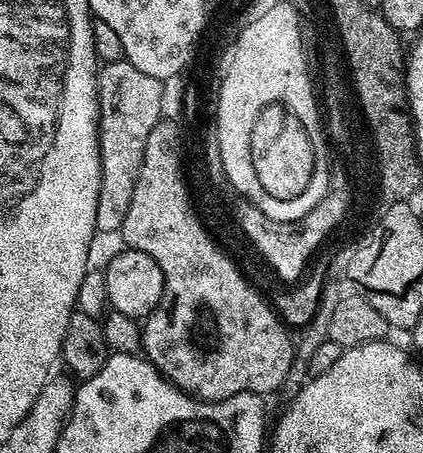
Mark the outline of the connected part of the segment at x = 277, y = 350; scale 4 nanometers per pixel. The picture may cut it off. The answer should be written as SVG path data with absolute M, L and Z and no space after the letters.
M161 121L158 125L154 125L154 129L150 129L150 137L146 137L146 153L142 157L142 169L138 173L138 181L134 185L134 197L130 197L130 210L126 212L126 221L122 221L122 225L119 229L119 234L121 236L124 235L124 243L123 246L125 248L131 249L133 251L141 251L142 253L146 253L146 257L154 257L154 261L158 261L158 269L162 269L162 273L164 274L164 292L162 293L162 297L158 301L158 305L155 309L143 320L142 323L142 351L146 356L148 362L154 364L156 368L164 375L166 379L169 379L173 385L179 389L179 391L186 392L187 395L192 396L193 399L204 399L207 403L213 403L214 401L222 401L226 397L234 397L238 393L242 393L243 391L249 391L250 393L254 393L255 395L259 395L261 397L268 397L268 394L271 391L276 391L285 386L288 381L288 374L292 372L292 360L294 358L294 339L292 339L288 334L290 334L289 328L285 326L285 324L280 322L279 315L276 314L275 310L270 306L269 300L268 303L263 299L262 296L259 295L258 292L255 291L254 288L251 287L250 284L247 283L246 280L240 276L240 271L238 268L232 264L232 259L227 255L226 252L223 251L222 248L219 247L215 242L217 241L213 236L204 236L204 235L190 235L190 211L188 211L188 203L185 202L184 198L184 187L181 186L180 181L180 171L177 170L177 124L175 122L168 123L168 121Z

